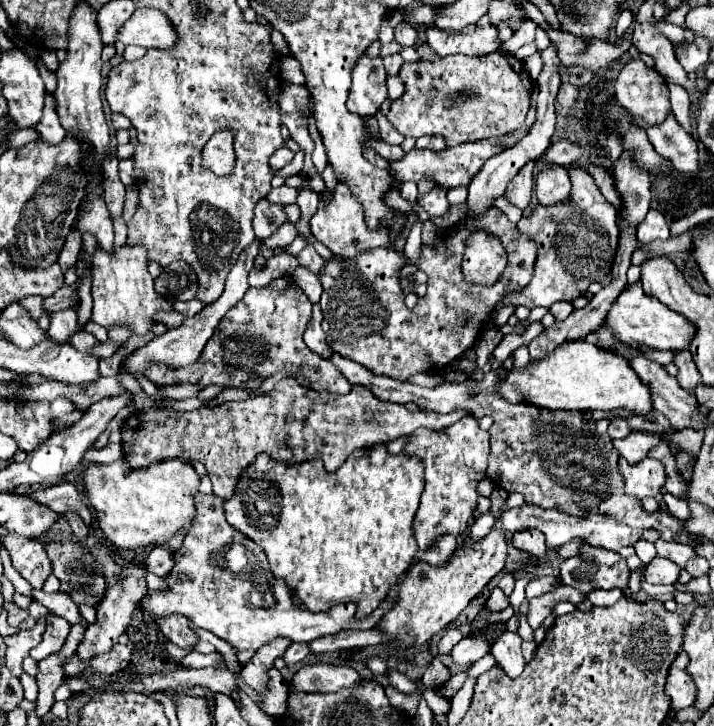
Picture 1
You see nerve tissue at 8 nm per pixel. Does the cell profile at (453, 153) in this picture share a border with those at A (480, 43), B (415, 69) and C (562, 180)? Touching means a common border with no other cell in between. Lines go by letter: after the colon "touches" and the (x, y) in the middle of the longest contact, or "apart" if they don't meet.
A: apart
B: touches (485, 137)
C: apart

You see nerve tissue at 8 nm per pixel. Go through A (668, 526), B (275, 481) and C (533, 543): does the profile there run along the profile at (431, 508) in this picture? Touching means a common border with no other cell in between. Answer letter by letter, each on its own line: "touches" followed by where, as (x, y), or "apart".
A: touches (487, 463)
B: touches (420, 496)
C: apart

